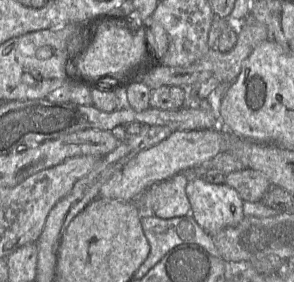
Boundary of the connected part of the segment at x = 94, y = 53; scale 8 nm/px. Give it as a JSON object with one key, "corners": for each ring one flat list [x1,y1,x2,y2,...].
{"corners":[[114,22,102,23,96,33,95,40,78,62,78,69,88,78,112,77,120,85,124,84,149,59,147,32,145,30,130,31]]}

